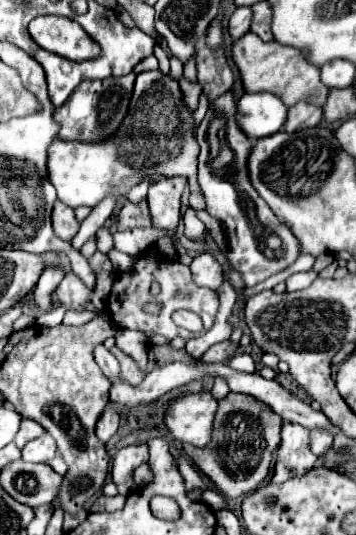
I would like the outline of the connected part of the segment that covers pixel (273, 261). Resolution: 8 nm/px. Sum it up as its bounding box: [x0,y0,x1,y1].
[197,90,299,288]

